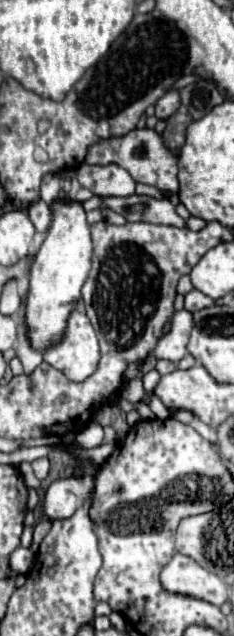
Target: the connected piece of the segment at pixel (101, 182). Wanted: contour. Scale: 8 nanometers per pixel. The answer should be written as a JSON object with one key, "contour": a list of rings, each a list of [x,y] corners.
{"contour":[[[82,164],[76,174],[78,182],[92,190],[94,194],[106,198],[106,196],[132,196],[134,194],[134,178],[120,168],[118,164],[106,164],[106,166],[88,166]]]}

